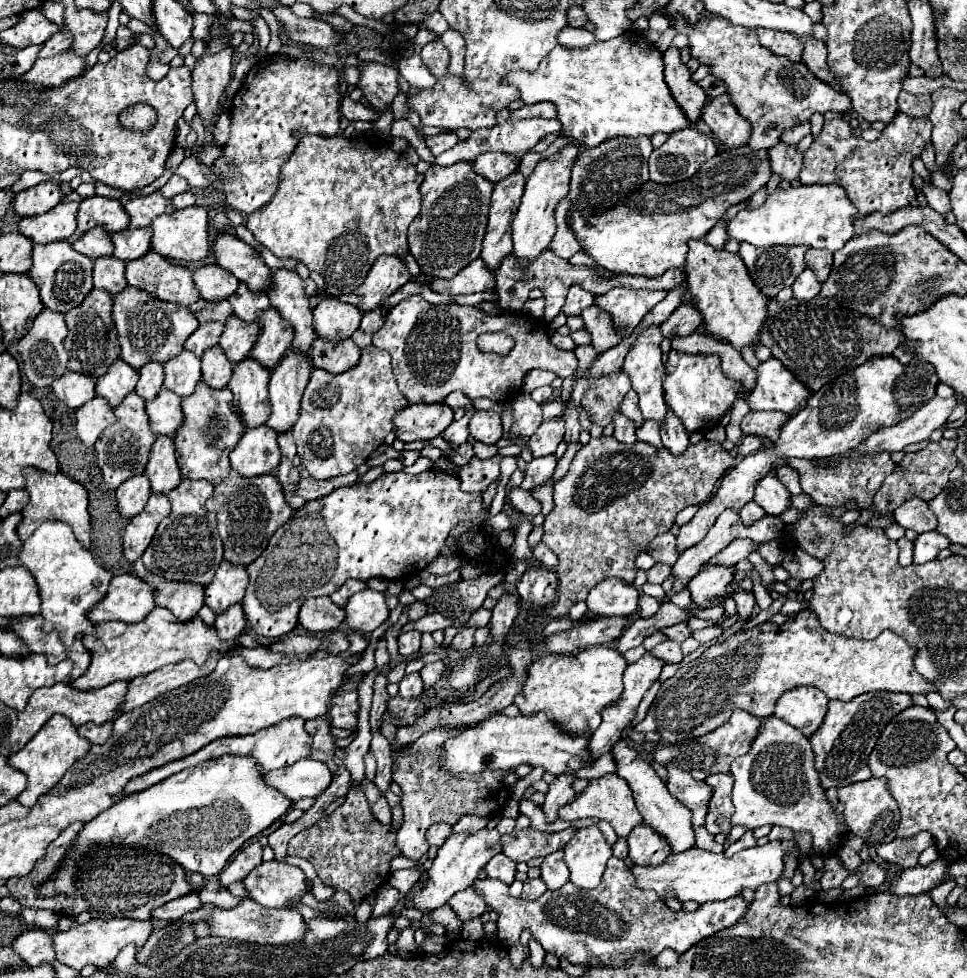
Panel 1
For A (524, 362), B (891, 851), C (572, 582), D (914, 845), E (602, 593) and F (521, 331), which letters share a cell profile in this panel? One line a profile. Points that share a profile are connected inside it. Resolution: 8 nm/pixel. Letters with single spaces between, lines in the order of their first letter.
A F
B D
C
E

